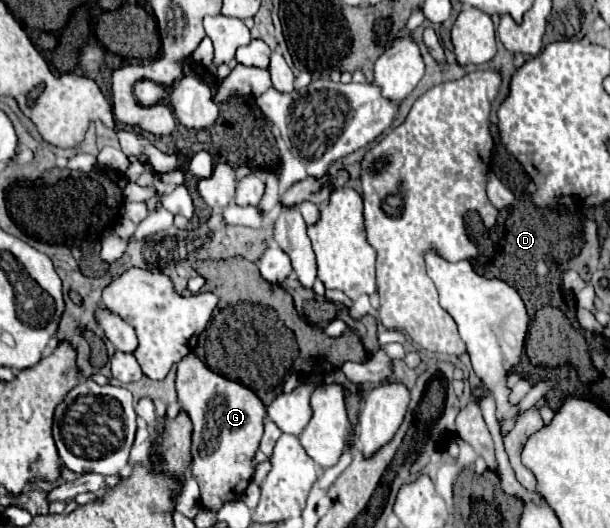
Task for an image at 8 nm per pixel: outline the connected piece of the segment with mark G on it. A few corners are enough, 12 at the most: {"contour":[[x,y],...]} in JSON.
{"contour":[[194,352],[178,362],[202,506],[240,500],[266,406]]}

